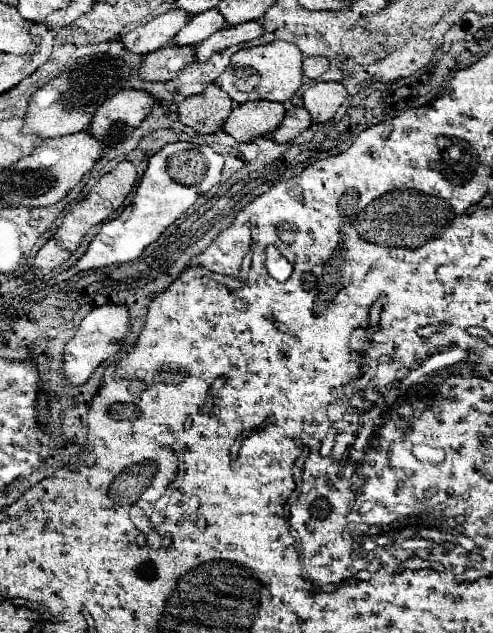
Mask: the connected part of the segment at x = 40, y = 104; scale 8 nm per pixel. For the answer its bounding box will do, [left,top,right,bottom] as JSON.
[21,55,131,139]

